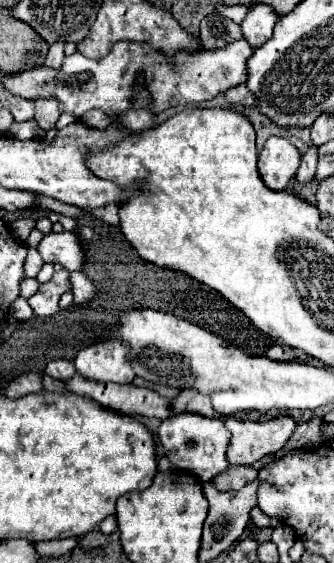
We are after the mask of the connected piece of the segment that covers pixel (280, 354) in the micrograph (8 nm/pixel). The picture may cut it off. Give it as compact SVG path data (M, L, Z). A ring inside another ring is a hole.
M274 344L274 346L270 346L270 350L266 352L266 356L270 356L272 360L294 360L296 352L290 350L290 348L286 348L286 346Z

